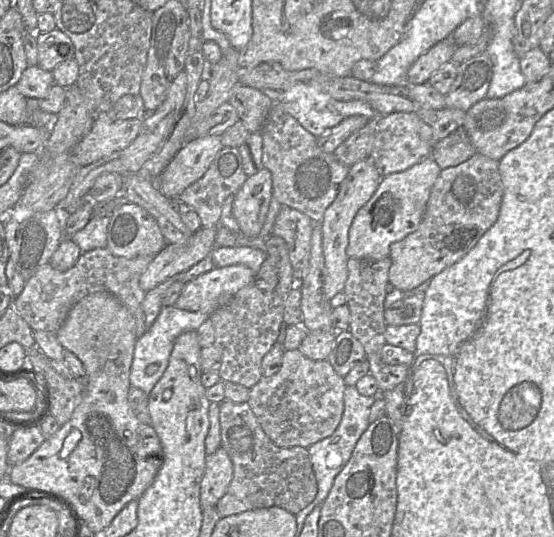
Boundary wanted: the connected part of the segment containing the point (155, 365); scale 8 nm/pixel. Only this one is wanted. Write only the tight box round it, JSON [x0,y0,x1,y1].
[129,305,209,395]

